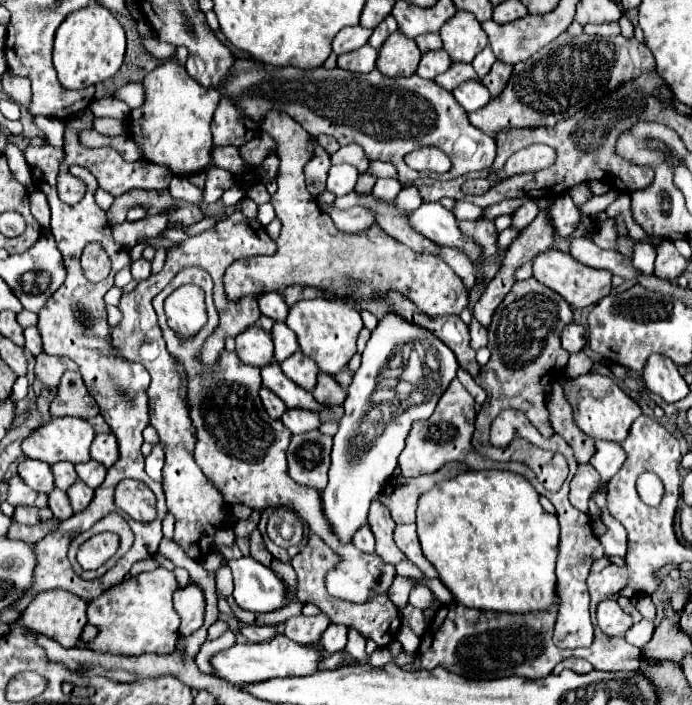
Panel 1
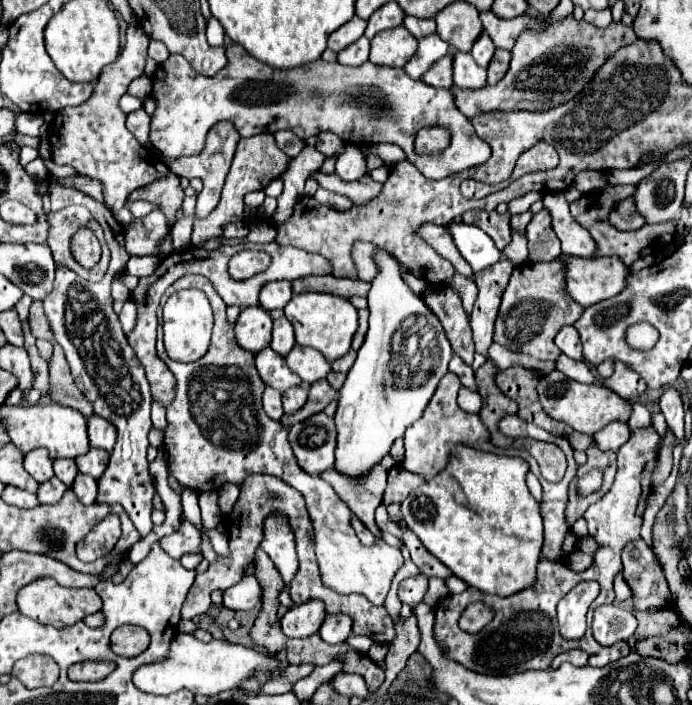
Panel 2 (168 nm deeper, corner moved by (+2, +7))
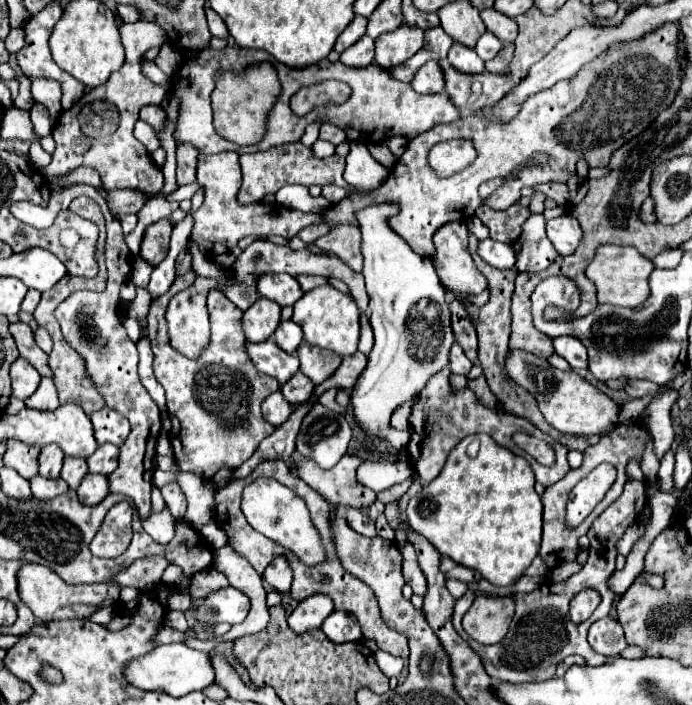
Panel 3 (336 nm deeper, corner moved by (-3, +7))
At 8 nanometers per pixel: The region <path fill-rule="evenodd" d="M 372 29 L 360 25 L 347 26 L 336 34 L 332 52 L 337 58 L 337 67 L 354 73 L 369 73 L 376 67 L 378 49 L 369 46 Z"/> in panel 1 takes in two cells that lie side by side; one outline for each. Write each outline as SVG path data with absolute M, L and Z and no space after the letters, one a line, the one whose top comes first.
M360 25L342 28L332 42L332 52L339 57L341 54L358 50L368 44L371 34L372 29L362 28Z
M365 44L358 50L339 55L337 67L354 73L369 73L376 67L378 49Z

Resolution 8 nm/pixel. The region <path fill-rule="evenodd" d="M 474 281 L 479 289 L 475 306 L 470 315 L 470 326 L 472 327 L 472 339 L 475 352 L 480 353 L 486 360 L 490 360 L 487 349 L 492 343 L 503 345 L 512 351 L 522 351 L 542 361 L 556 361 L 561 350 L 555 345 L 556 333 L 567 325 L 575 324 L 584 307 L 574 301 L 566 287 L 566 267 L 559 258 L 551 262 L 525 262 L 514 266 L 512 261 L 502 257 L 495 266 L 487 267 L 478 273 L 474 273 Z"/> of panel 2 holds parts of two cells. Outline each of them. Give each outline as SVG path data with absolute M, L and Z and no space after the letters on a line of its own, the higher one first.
M502 257L495 266L474 273L473 279L479 293L471 311L470 326L475 352L483 355L486 360L490 360L487 349L494 343L496 317L512 271L513 262Z
M559 258L551 262L525 262L514 266L514 271L505 288L501 298L500 309L496 317L494 342L503 345L512 351L522 351L522 353L530 354L542 361L556 361L561 354L561 350L555 345L554 339L556 333L567 325L575 324L579 320L581 314L584 313L584 307L574 301L566 287L566 267Z

